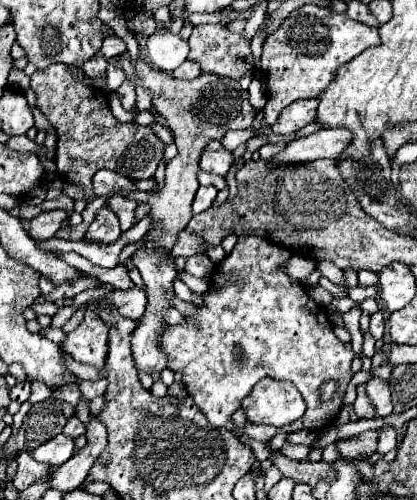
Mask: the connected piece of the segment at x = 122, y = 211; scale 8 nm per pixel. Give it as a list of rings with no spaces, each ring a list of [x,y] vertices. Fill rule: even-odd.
[[[115,196],[115,198],[109,198],[107,202],[111,206],[111,210],[119,216],[121,220],[121,230],[129,230],[131,226],[135,226],[137,218],[135,218],[135,210],[139,206],[139,202],[135,200],[129,200],[129,198],[123,198],[123,196]]]

